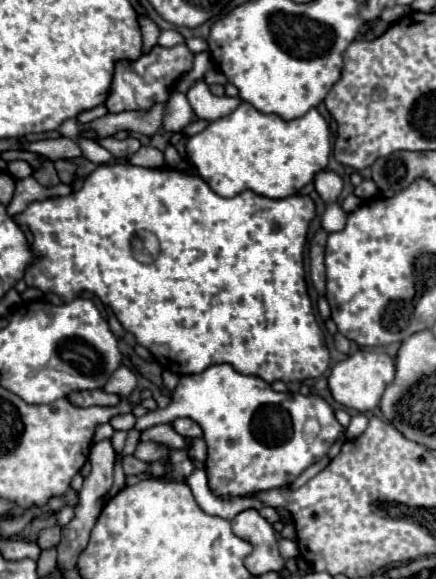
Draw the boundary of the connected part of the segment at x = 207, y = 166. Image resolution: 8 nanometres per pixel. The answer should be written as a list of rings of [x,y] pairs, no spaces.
[[[241,102],[235,112],[191,136],[185,152],[197,176],[219,196],[231,198],[243,190],[253,190],[267,198],[287,198],[307,186],[319,170],[327,168],[331,140],[327,120],[315,108],[297,120],[285,122],[279,116],[261,114],[251,104]]]

